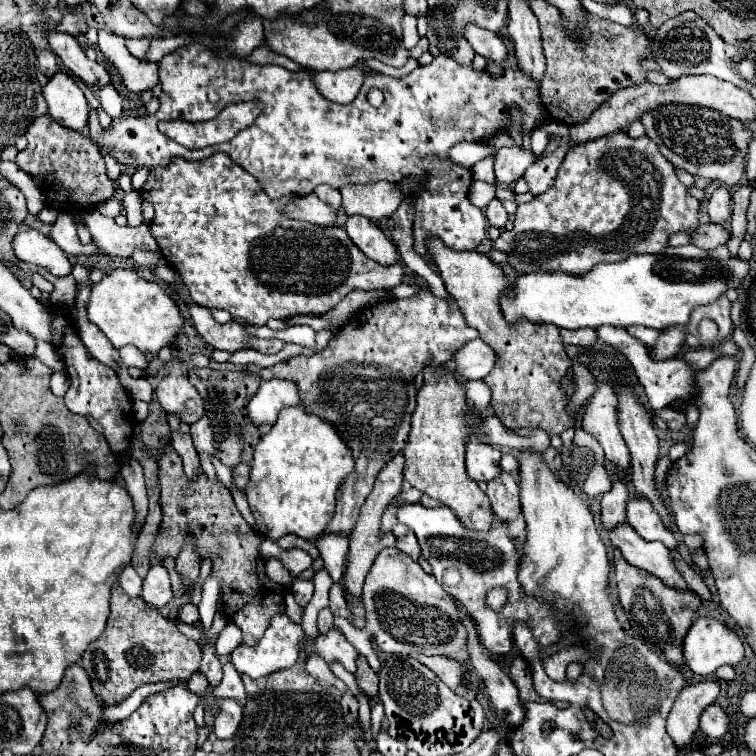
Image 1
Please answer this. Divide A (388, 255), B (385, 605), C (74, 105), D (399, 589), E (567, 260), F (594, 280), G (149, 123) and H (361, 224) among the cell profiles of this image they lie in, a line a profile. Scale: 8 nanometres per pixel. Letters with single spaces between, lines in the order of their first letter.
A H
B D
C
E
F
G

